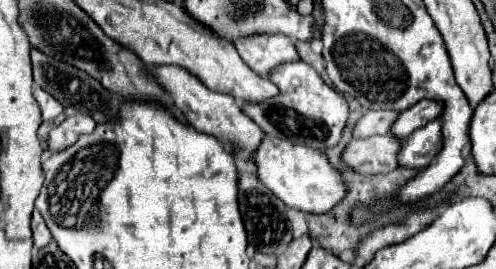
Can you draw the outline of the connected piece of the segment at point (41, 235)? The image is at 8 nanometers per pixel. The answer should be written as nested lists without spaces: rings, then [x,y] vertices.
[[[39,210],[33,212],[31,230],[33,230],[33,238],[35,238],[35,248],[43,248],[43,246],[49,242],[51,232],[47,230],[47,226],[45,226],[45,222],[43,222],[43,218],[41,218],[41,214],[39,214]]]

